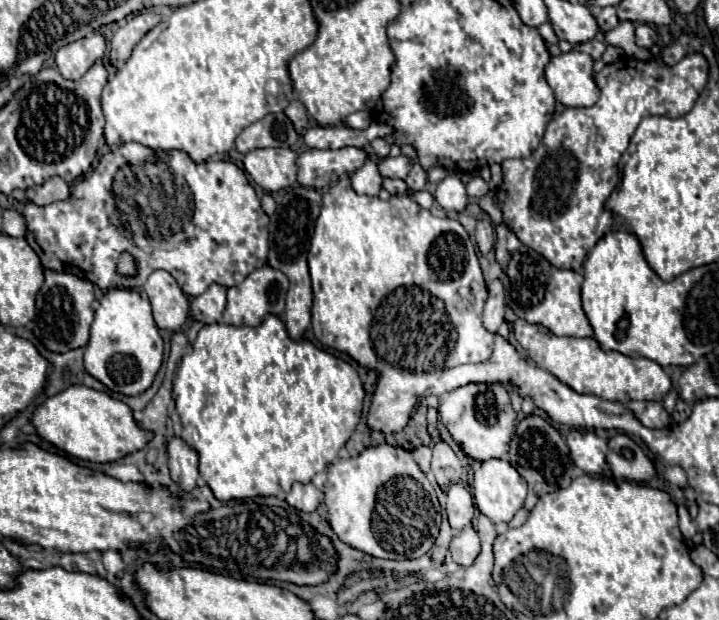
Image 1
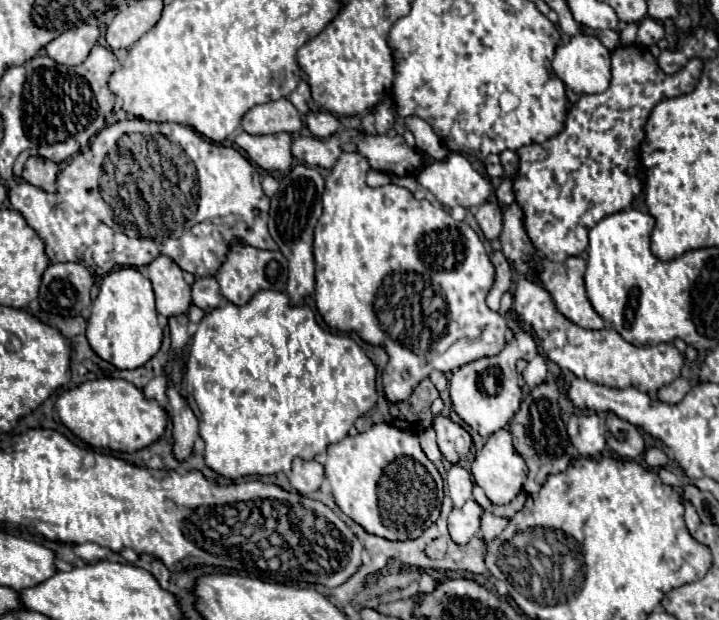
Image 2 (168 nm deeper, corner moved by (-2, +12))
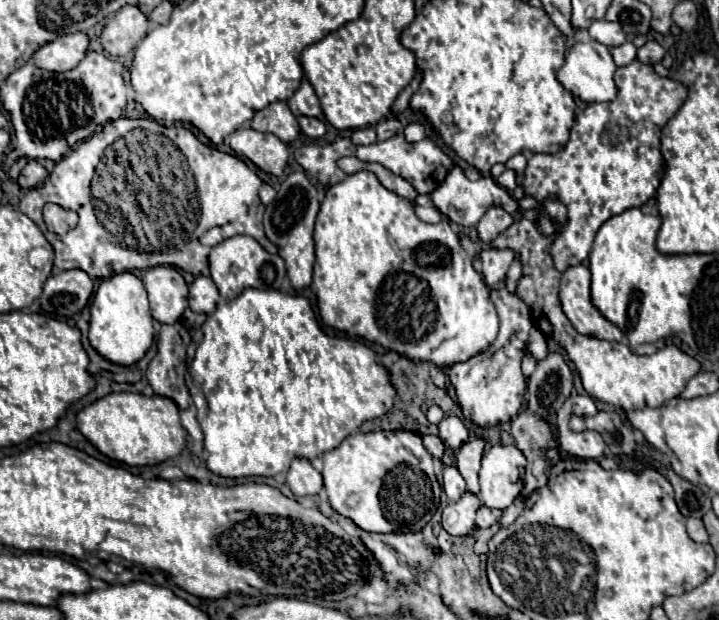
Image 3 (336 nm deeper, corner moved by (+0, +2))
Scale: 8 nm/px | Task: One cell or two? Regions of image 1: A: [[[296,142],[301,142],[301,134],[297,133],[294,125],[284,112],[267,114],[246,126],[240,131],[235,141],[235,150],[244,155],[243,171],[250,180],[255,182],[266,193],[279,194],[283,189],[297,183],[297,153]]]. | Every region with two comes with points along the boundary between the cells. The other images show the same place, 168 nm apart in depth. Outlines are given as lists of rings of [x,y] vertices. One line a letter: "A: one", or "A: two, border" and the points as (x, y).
A: two, border (295, 148), (260, 147), (251, 149), (244, 155)

